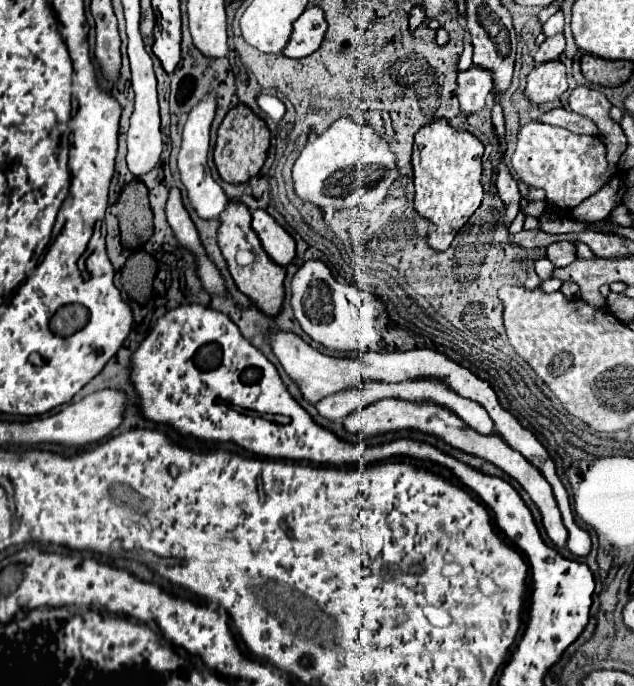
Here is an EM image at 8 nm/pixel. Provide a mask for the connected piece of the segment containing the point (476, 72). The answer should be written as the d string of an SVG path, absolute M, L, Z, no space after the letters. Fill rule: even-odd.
M470 66L468 70L458 74L458 98L462 114L478 112L486 104L486 96L494 90L494 76L484 68Z

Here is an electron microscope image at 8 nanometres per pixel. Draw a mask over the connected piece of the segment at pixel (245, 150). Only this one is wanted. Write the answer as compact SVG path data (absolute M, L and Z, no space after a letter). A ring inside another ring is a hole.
M246 104L234 106L218 128L218 144L214 148L214 162L222 180L232 184L248 182L252 176L260 172L266 160L268 146L270 146L270 130L266 122L258 114L254 114Z

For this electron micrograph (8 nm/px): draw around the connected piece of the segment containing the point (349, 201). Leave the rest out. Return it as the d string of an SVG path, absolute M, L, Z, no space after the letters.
M344 116L306 144L292 168L292 178L296 194L320 208L342 210L362 206L374 210L398 180L398 166L394 152L390 152L386 140L378 136L370 124L360 124L354 118Z

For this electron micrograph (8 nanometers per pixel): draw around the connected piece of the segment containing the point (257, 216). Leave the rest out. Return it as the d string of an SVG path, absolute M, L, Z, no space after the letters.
M262 208L252 212L252 228L256 230L266 254L280 266L286 266L296 256L294 238Z

